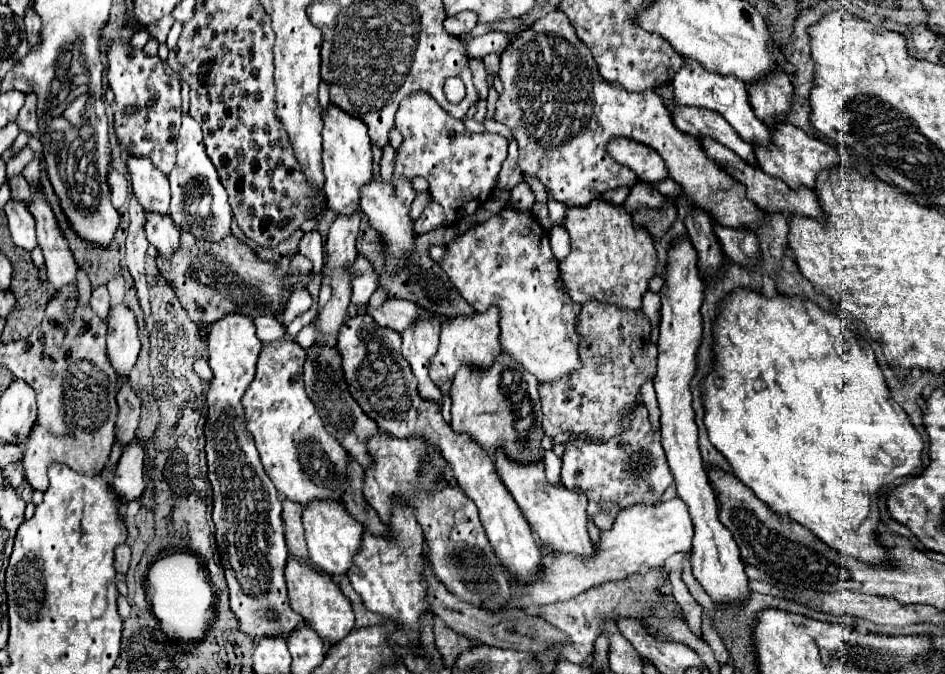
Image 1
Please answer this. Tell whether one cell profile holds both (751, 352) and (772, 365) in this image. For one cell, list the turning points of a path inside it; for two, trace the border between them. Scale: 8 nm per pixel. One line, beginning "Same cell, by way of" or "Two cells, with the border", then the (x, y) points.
Same cell, by way of (762, 348)

